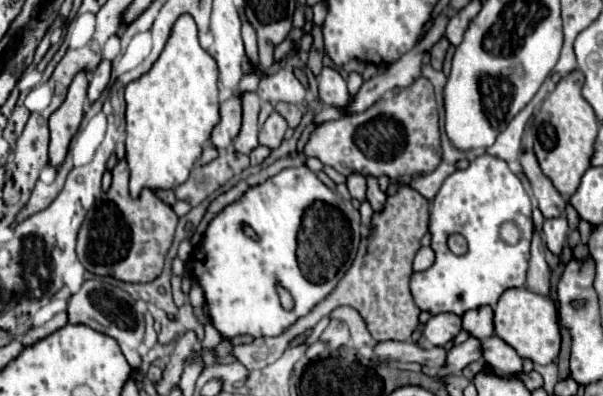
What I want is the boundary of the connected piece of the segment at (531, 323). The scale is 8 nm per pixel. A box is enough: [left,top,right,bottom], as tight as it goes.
[494,287,560,365]

